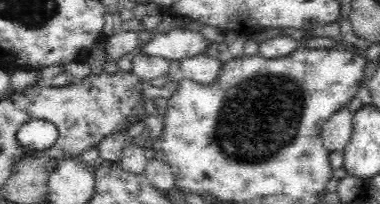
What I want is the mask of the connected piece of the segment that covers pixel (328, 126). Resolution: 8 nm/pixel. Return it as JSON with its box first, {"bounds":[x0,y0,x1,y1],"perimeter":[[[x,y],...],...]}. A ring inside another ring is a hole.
{"bounds":[321,107,352,153],"perimeter":[[[344,107],[324,123],[321,128],[321,140],[329,153],[346,148],[351,139],[352,119],[352,113]]]}

